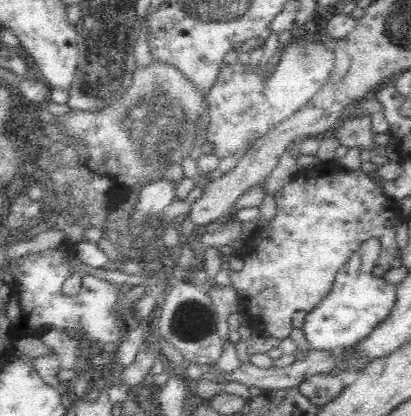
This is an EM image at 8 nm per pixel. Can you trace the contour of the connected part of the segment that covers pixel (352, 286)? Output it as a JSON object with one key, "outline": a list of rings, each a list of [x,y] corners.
{"outline":[[[371,238],[337,272],[332,290],[304,318],[301,327],[310,350],[339,351],[349,349],[371,334],[373,327],[383,321],[395,303],[395,285],[372,274],[380,254],[380,241]]]}

